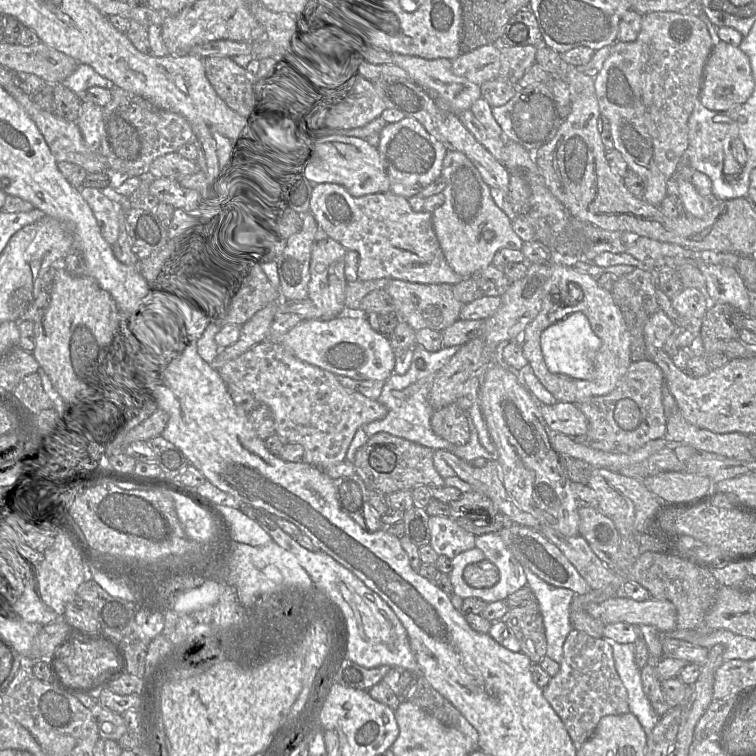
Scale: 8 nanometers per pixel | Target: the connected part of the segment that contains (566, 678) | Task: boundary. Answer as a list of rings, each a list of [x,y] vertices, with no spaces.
[[[572,629],[563,645],[560,670],[542,689],[543,696],[561,719],[576,750],[593,734],[601,718],[629,711],[627,690],[615,669],[611,642]]]

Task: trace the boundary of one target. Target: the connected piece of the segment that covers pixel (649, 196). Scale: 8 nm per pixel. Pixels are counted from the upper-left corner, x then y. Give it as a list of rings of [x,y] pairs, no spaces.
[[[650,12],[643,15],[640,33],[636,40],[630,42],[616,41],[602,69],[595,77],[595,93],[599,104],[600,113],[610,124],[614,149],[621,153],[630,170],[637,173],[645,182],[646,191],[643,200],[648,204],[659,207],[667,196],[667,182],[674,177],[677,169],[685,162],[685,152],[688,148],[688,120],[699,95],[703,83],[704,67],[714,45],[706,24],[697,16],[682,14],[681,12]]]

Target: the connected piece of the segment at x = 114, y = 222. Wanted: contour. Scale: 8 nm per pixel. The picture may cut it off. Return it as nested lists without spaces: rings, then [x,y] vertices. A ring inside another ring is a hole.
[[[83,186],[80,193],[100,225],[104,239],[113,245],[120,230],[118,208],[115,203],[98,188]]]

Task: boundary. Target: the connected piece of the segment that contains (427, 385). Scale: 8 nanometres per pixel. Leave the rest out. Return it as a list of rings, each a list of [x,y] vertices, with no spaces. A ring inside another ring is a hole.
[[[415,345],[412,362],[408,371],[403,375],[392,373],[384,382],[377,401],[387,408],[387,415],[382,420],[370,422],[362,427],[364,432],[374,436],[378,432],[386,432],[412,442],[421,444],[434,451],[452,451],[456,445],[437,436],[431,429],[430,420],[434,409],[428,401],[430,389],[437,372],[449,361],[461,346],[443,347],[438,351],[429,352],[421,345]]]

